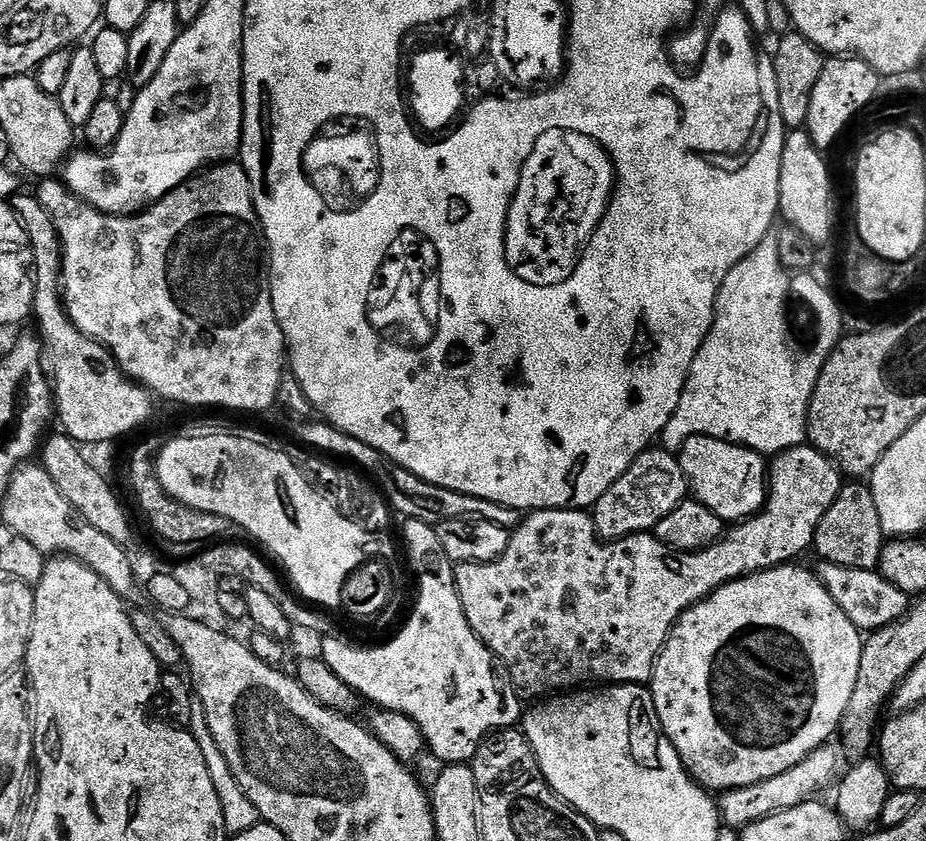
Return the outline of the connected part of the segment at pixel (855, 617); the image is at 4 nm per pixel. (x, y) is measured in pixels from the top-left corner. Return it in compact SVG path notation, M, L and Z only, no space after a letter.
M821 563L819 567L819 578L830 598L838 602L842 614L846 614L846 618L850 618L850 622L854 622L854 626L860 629L861 633L874 633L907 614L910 607L909 593L898 590L898 586L880 575L879 571L825 563Z

